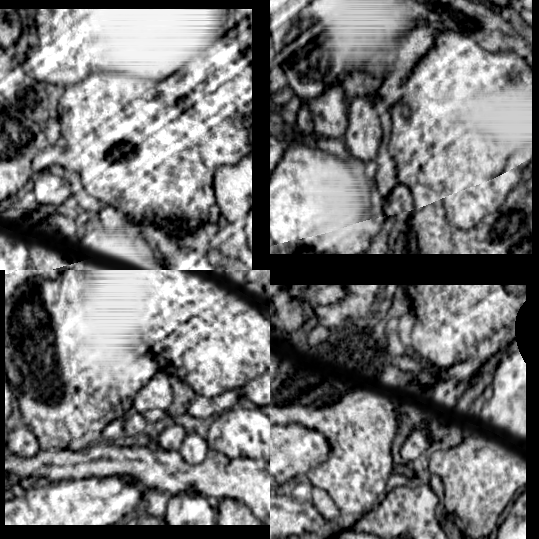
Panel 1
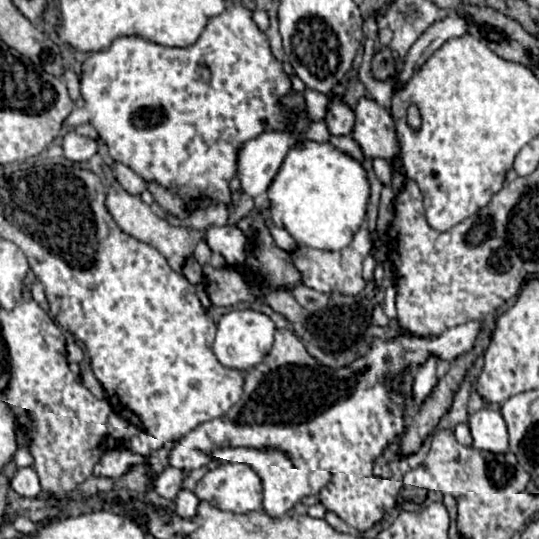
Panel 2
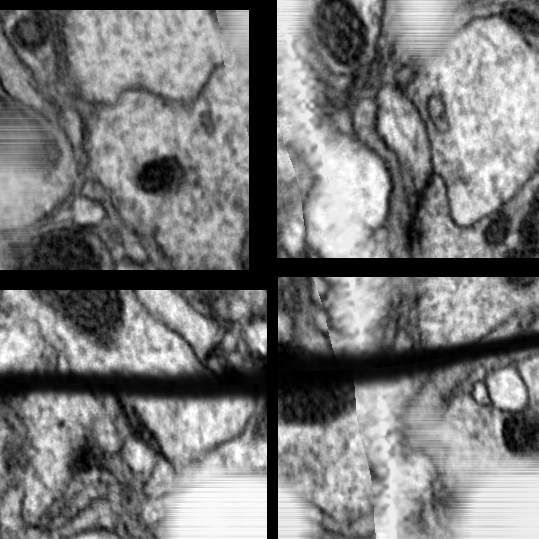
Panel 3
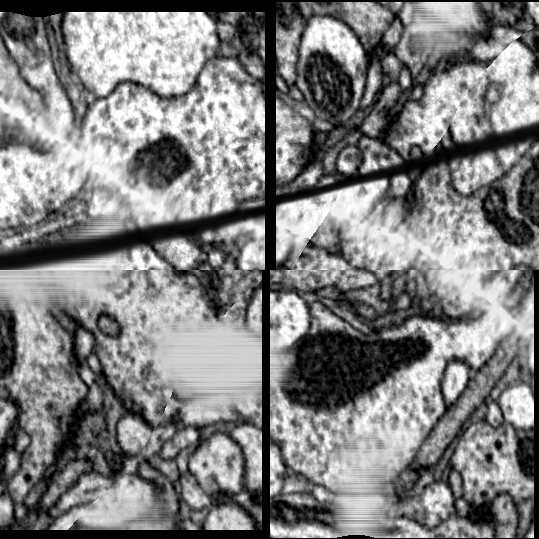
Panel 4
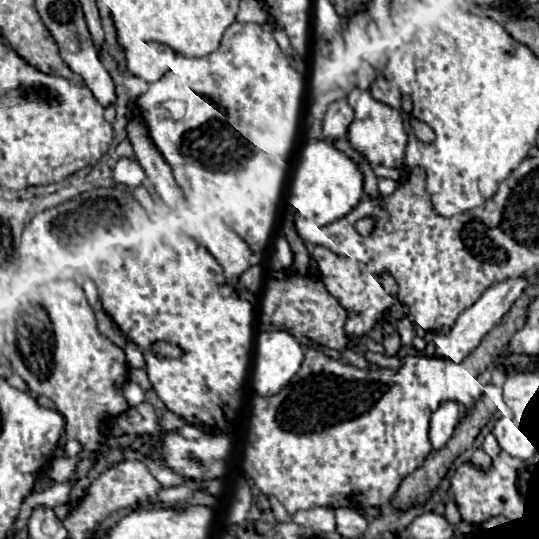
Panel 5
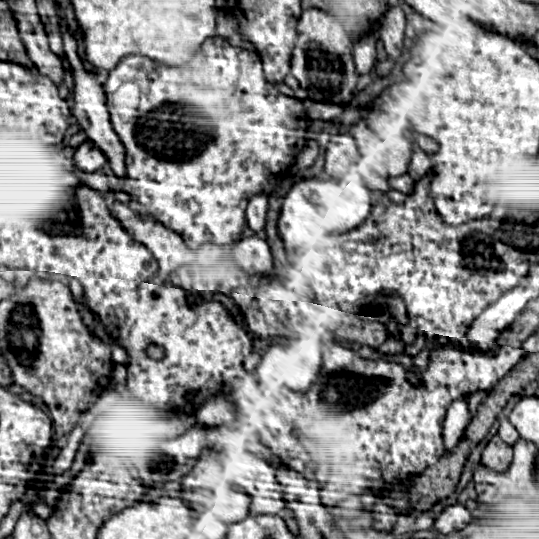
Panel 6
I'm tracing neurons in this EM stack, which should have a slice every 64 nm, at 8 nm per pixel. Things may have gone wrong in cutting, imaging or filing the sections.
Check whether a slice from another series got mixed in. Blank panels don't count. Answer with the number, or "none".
none

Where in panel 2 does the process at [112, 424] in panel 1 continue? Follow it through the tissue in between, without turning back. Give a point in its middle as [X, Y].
[114, 464]

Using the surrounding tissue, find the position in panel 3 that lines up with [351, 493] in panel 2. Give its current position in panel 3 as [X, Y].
[342, 489]

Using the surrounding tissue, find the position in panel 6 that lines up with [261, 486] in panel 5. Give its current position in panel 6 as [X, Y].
[300, 477]

